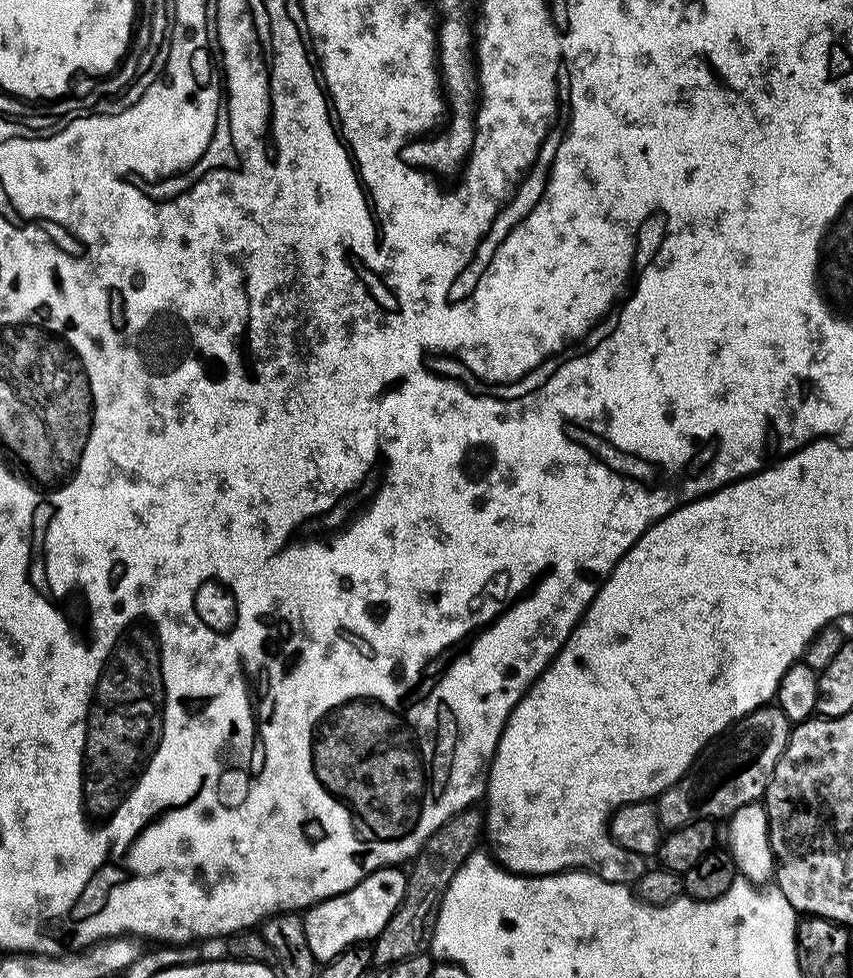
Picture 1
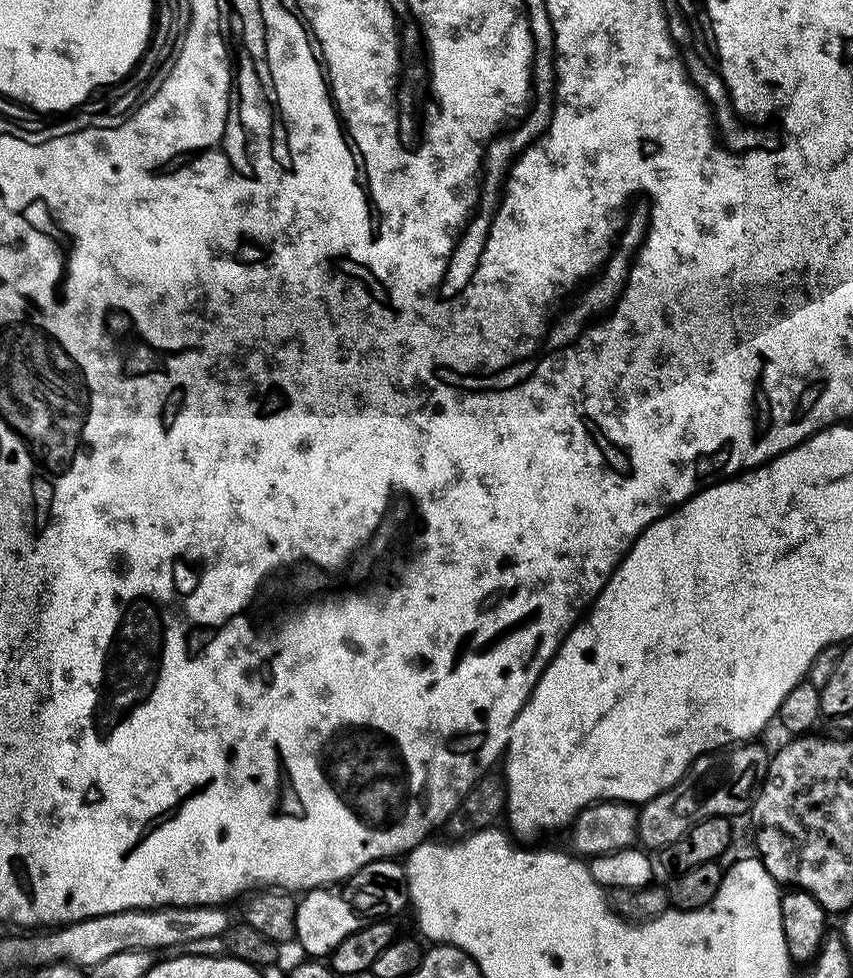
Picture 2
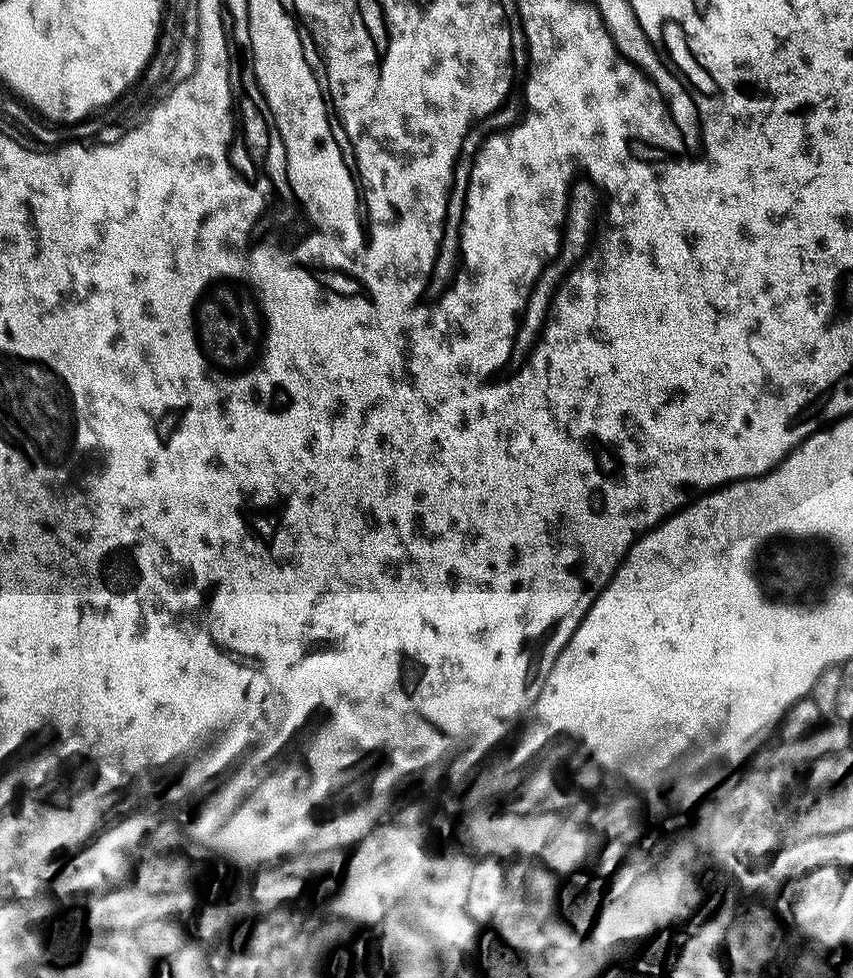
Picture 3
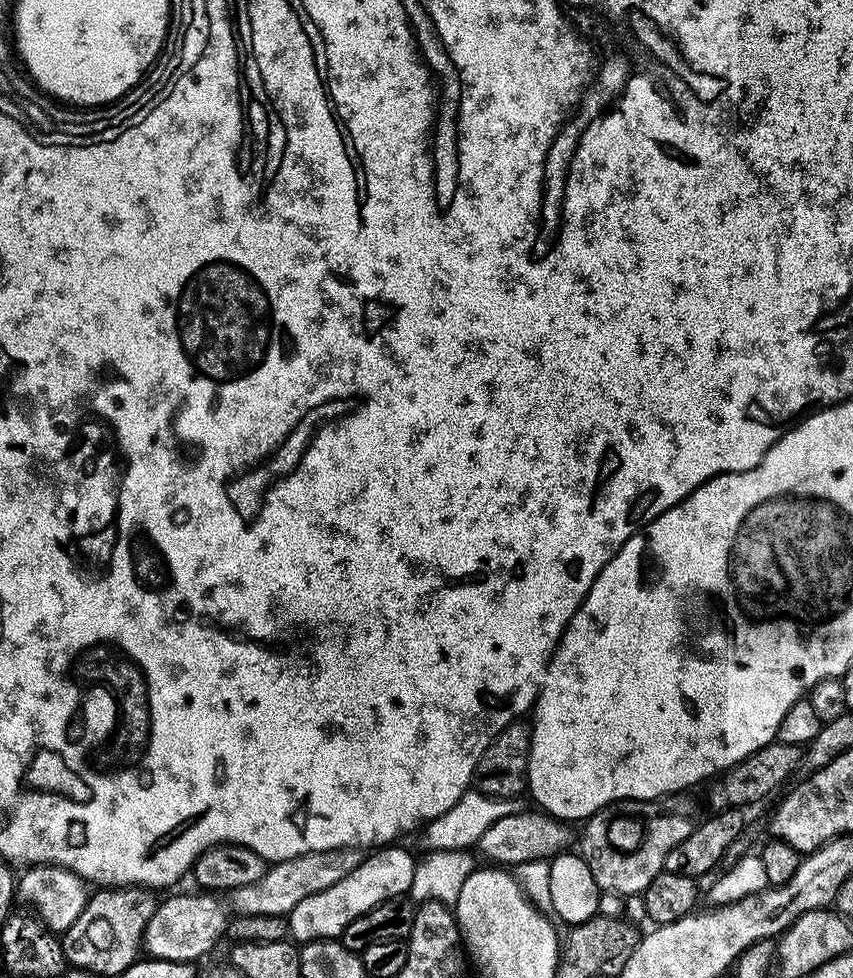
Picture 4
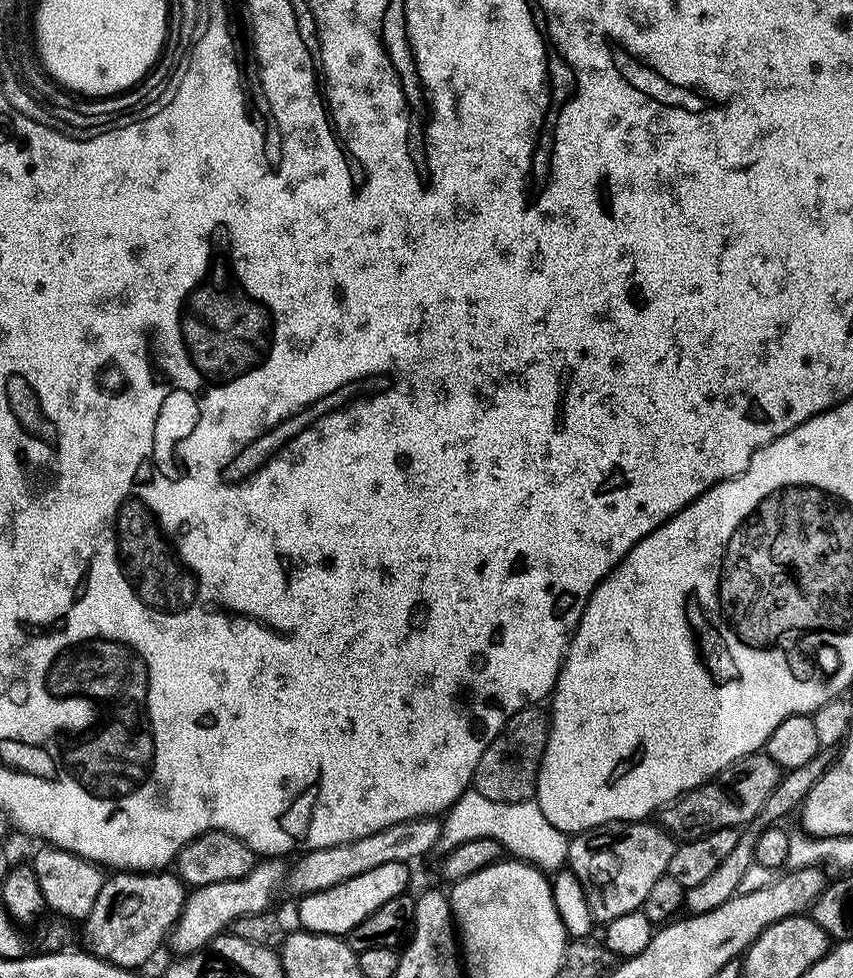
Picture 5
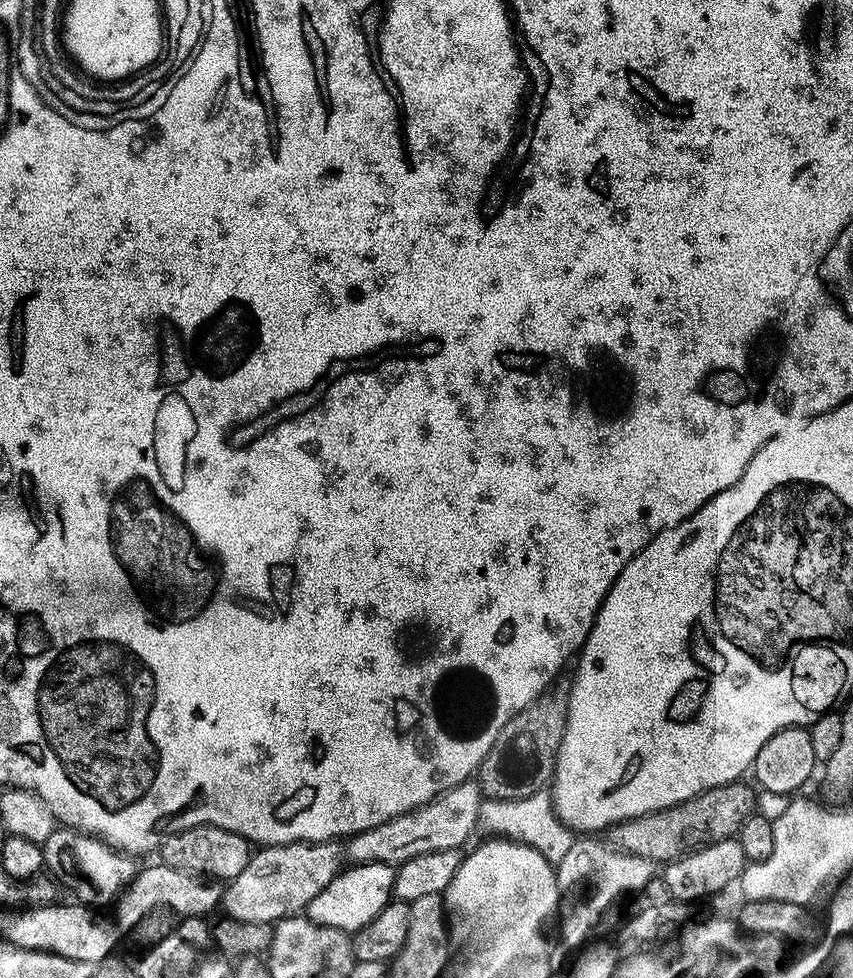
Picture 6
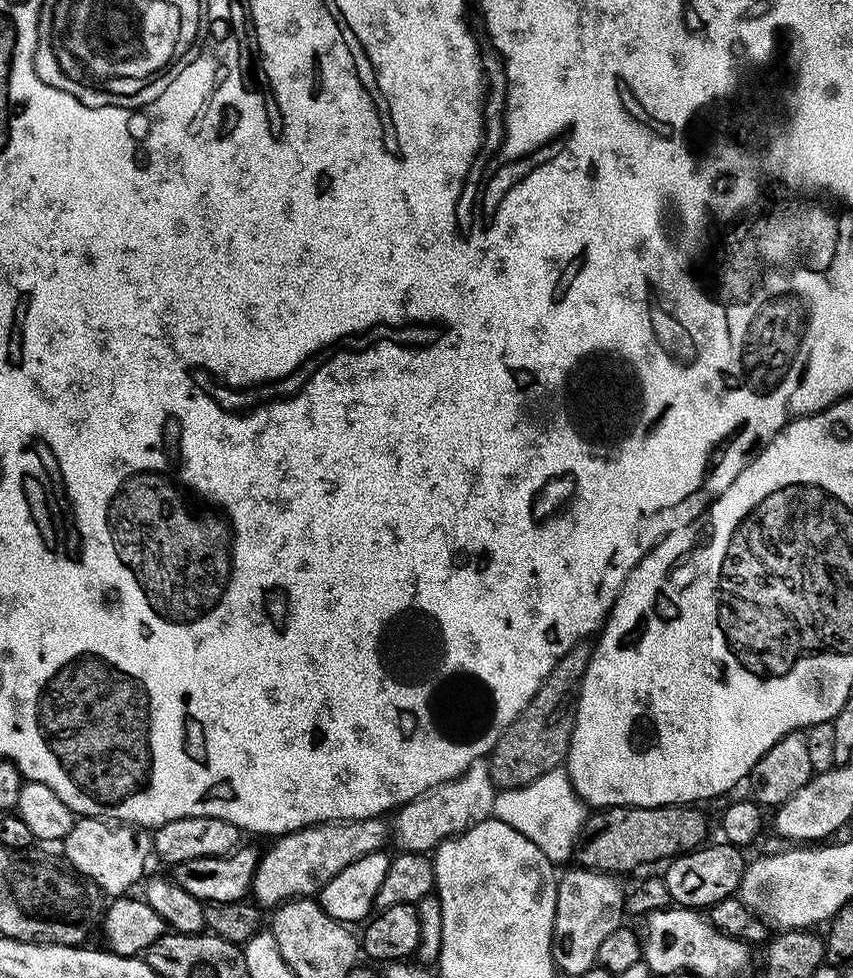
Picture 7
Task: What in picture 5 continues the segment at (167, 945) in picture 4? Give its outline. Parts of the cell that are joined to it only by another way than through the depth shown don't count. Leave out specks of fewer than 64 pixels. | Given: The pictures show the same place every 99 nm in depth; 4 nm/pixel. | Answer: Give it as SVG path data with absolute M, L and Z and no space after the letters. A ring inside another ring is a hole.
M264 858L244 877L195 887L187 895L182 914L168 937L168 946L176 952L174 954L181 957L203 951L215 937L231 927L233 920L267 911L278 888L287 879L288 868L284 863L280 858Z

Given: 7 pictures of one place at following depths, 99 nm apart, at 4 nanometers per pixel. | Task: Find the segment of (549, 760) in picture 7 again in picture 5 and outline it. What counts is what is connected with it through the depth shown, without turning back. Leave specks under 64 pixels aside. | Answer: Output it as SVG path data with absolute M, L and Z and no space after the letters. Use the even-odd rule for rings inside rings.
M543 707L523 708L508 717L504 729L493 738L490 746L478 758L478 766L472 775L471 787L482 798L490 798L490 802L522 802L531 800L536 795L538 770L542 762L542 754L546 750L550 716Z

